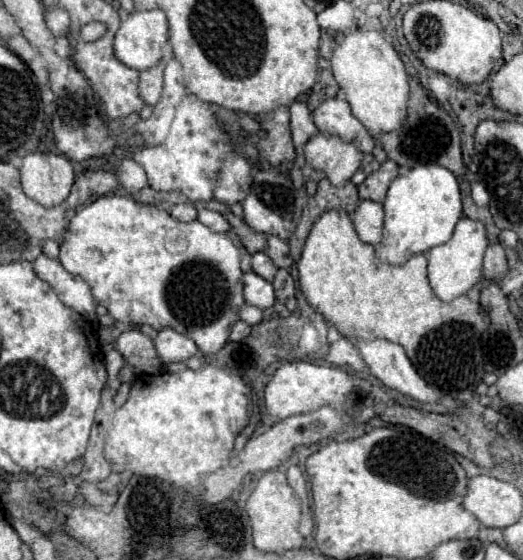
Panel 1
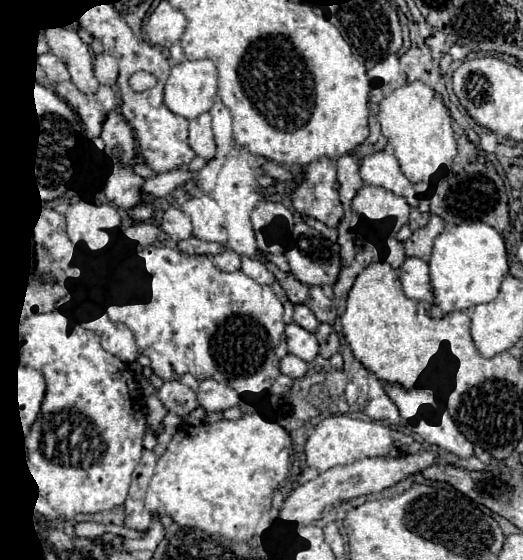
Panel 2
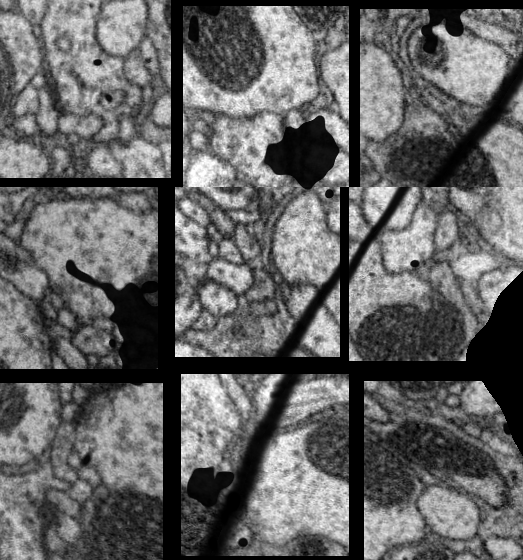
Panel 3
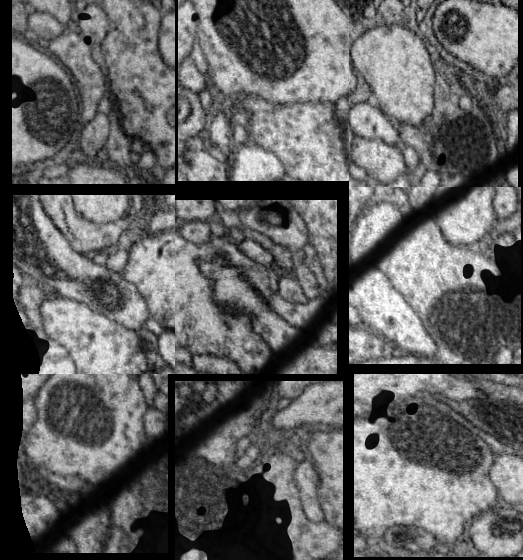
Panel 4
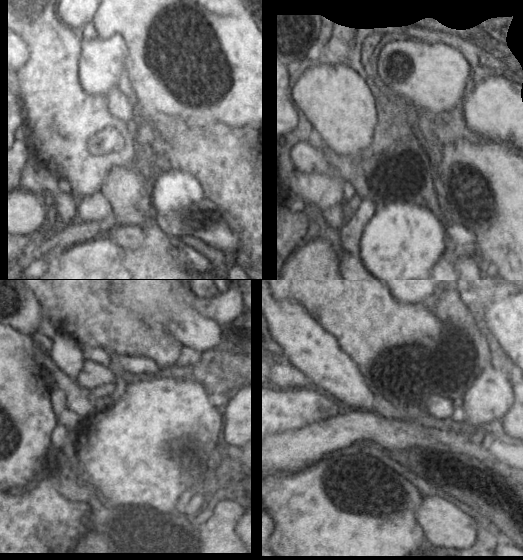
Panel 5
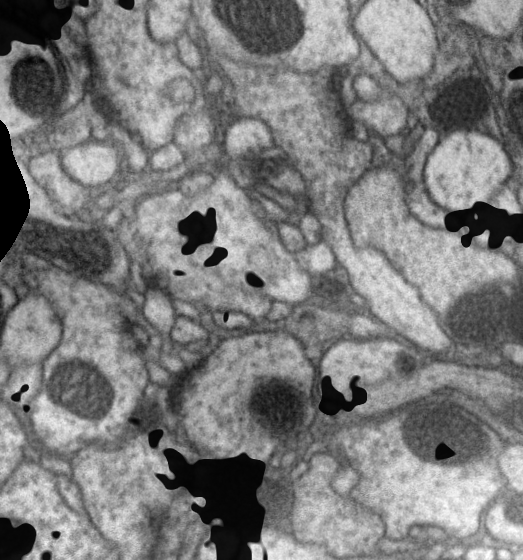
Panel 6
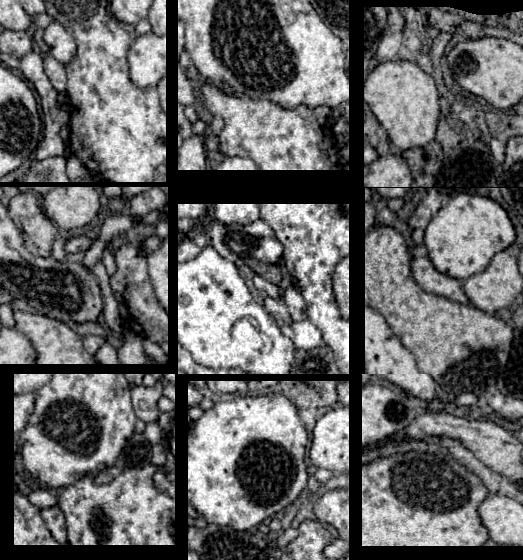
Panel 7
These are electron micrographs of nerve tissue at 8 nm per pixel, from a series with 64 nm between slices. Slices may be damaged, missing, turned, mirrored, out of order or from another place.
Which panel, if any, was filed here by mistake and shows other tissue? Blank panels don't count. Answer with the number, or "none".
none

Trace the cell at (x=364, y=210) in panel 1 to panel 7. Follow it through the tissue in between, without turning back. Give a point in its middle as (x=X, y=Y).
(x=425, y=273)

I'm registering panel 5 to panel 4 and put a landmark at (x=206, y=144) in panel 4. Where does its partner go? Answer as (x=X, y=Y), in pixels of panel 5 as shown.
(x=131, y=173)

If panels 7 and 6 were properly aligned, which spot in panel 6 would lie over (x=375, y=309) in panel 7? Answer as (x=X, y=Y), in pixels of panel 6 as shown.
(x=376, y=245)

